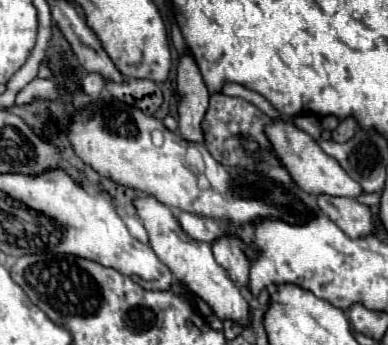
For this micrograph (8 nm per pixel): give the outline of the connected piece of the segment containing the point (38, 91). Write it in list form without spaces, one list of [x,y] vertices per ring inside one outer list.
[[[36,78],[32,80],[18,96],[16,96],[16,104],[28,104],[32,102],[34,98],[46,98],[46,100],[56,100],[60,98],[58,96],[58,88],[56,88],[56,82],[54,80],[42,80],[42,78]]]

